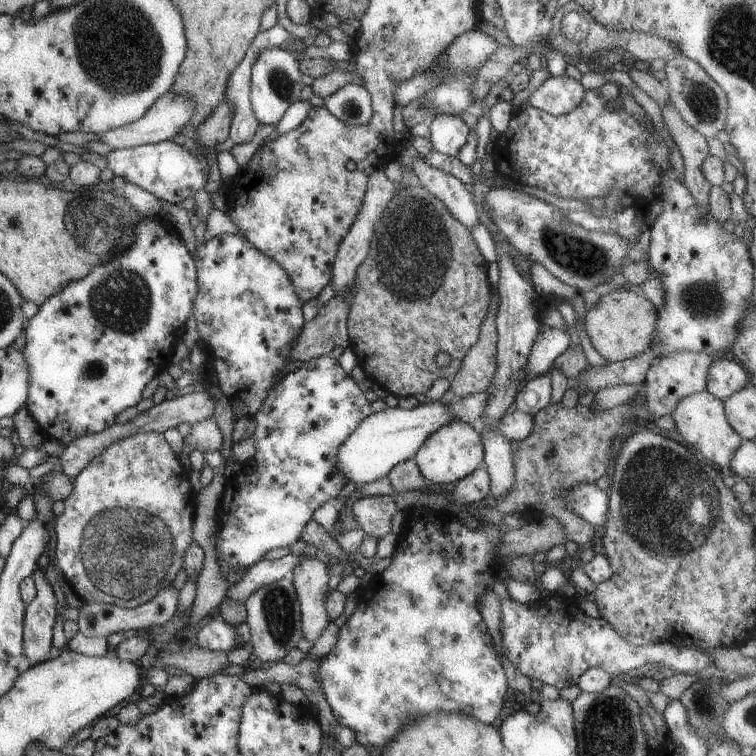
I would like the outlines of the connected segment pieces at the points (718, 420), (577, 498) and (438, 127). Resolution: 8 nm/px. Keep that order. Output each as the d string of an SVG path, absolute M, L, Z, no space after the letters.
M706 391L683 396L670 415L681 444L685 443L687 446L693 447L714 468L717 465L723 468L724 474L729 473L731 456L735 454L735 448L739 448L743 440L726 422L721 401L710 396Z
M594 483L577 484L575 488L569 488L563 500L567 508L571 508L590 526L604 526L607 518L608 494L599 490Z
M438 114L428 119L426 124L429 127L429 141L433 145L433 150L456 158L470 132L460 116Z

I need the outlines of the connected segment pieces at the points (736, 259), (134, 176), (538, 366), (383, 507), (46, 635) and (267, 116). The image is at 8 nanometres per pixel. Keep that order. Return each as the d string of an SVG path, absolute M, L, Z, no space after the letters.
M661 178L663 188L663 212L655 218L651 226L651 242L648 248L647 261L652 270L660 273L658 278L663 286L663 306L656 312L655 330L651 338L651 348L659 348L659 357L669 352L704 353L711 356L722 355L729 351L731 342L737 336L737 324L747 308L747 298L751 296L752 266L742 238L725 232L721 222L713 220L711 214L701 216L697 212L693 196L681 182L669 178Z
M171 140L137 147L112 149L105 156L105 162L113 175L139 186L141 190L153 194L157 200L165 200L173 206L191 198L197 190L203 190L205 180L207 180L207 168L199 155L183 150L181 146L177 146Z
M545 327L541 329L531 344L525 366L523 366L523 382L533 375L543 375L552 368L553 360L569 346L570 335L567 328Z
M369 496L355 500L350 511L355 524L359 525L365 535L379 539L391 532L391 520L397 508L393 496Z
M37 567L30 574L36 592L33 600L25 605L22 621L22 650L29 668L48 659L56 618L57 604L43 571Z
M285 46L265 48L259 52L251 66L249 78L249 104L253 116L257 118L257 124L275 126L289 104L297 100L303 88L297 64L298 61L290 55Z

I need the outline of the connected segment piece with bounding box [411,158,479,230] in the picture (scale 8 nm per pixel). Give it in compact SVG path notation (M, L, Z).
M421 158L416 160L411 168L416 183L427 188L437 200L443 202L451 216L463 224L467 230L471 230L475 224L479 224L470 188L451 174L445 174L445 172L429 166Z

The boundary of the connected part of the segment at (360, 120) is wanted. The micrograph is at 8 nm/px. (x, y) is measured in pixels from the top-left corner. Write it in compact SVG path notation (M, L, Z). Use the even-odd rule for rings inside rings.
M345 84L323 99L323 107L340 123L367 124L373 113L370 96L364 87Z

